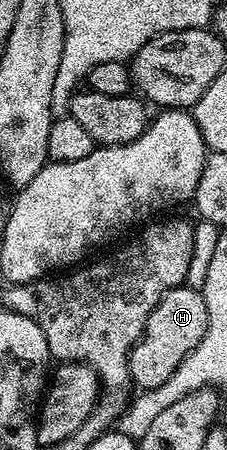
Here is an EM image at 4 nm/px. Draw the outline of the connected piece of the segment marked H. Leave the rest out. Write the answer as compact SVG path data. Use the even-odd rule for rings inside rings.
M180 286L169 290L157 302L153 314L149 314L149 322L145 322L145 330L141 338L133 346L127 365L131 371L131 383L136 389L146 390L162 386L173 378L173 372L181 362L205 338L205 330L209 326L209 310L205 310L205 298L202 291L188 286Z

